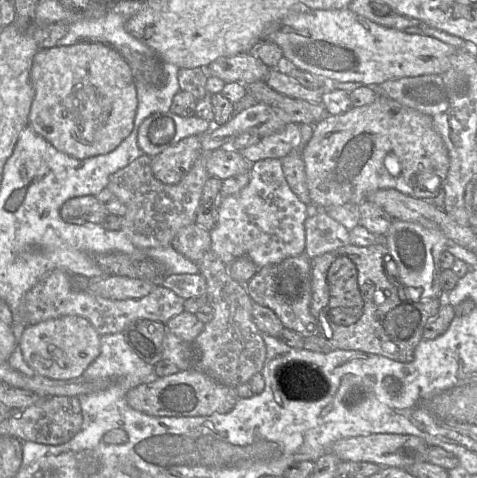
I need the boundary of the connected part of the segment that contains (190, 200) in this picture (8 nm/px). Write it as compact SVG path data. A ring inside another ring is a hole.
M202 153L189 172L174 185L165 184L155 178L151 169L152 157L146 154L110 176L106 188L126 206L121 230L137 248L169 246L181 228L195 223L203 186L210 177L206 168L206 154Z

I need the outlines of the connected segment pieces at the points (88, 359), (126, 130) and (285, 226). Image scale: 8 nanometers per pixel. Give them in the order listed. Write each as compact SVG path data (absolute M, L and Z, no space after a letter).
M63 316L27 326L19 347L25 362L36 374L55 380L68 380L82 376L101 352L101 336L85 318Z
M99 42L39 49L30 70L35 96L29 125L57 150L77 159L107 154L133 130L138 99L131 69L121 54Z
M263 159L251 164L250 181L239 192L219 199L219 220L211 234L213 251L227 265L247 257L258 268L305 254L305 221L311 209L289 187L280 159Z

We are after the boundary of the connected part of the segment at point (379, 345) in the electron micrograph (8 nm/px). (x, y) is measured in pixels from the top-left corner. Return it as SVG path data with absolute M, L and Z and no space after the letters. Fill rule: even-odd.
M378 242L365 247L360 247L353 244L340 247L334 251L311 259L311 270L312 299L310 304L310 311L316 319L319 336L327 340L335 349L358 350L366 353L384 356L399 362L410 362L414 359L416 348L423 339L423 331L426 324L438 314L441 306L443 303L445 303L445 293L442 297L433 299L413 300L410 298L405 290L405 287L397 280L397 265L389 258L388 248L383 242Z

